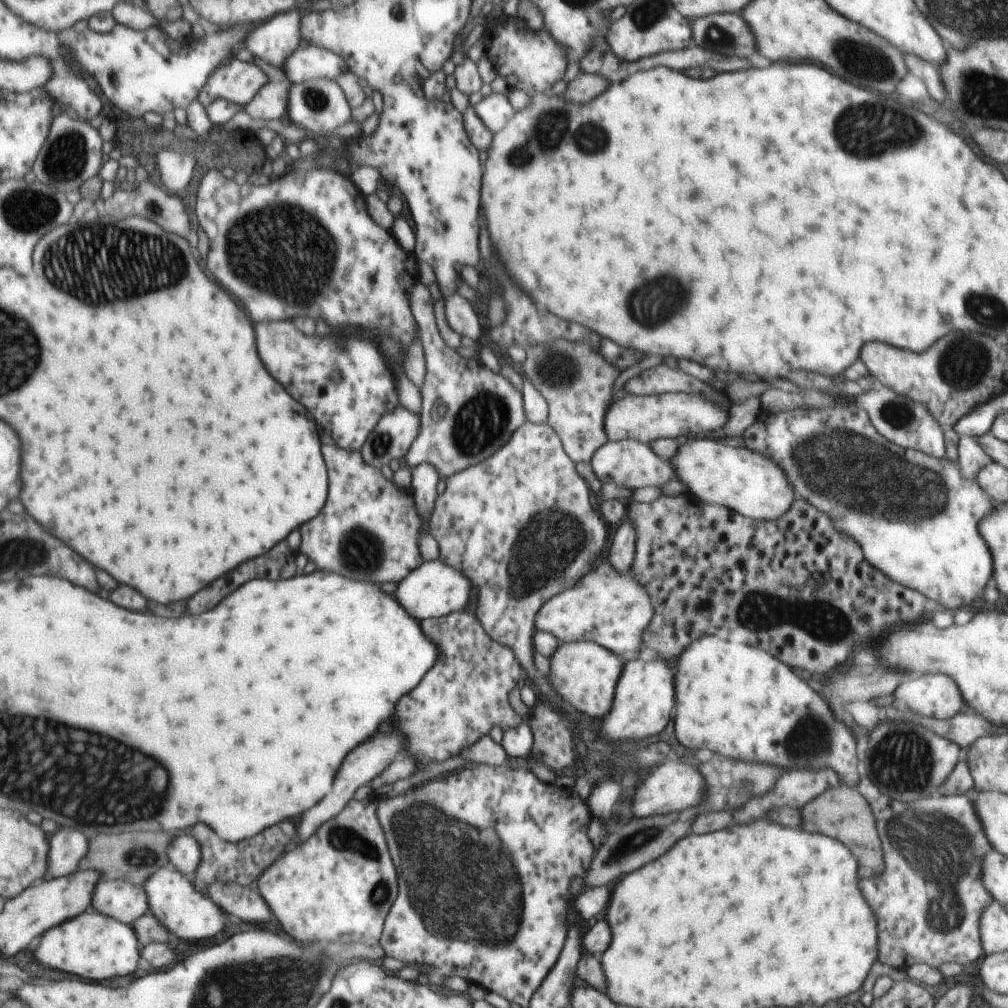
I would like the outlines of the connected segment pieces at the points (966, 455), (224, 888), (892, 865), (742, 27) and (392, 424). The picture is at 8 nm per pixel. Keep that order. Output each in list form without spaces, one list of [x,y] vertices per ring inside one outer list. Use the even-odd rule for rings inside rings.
[[[959,435],[957,440],[957,464],[959,473],[968,480],[975,480],[976,475],[993,460],[981,447],[976,437]]]
[[[212,883],[207,896],[228,914],[238,916],[244,922],[264,924],[273,912],[254,886],[243,887],[236,883]]]
[[[868,777],[861,778],[856,789],[870,805],[886,853],[884,874],[859,880],[860,892],[864,892],[874,914],[880,918],[877,920],[878,960],[903,970],[916,963],[926,963],[938,969],[946,962],[957,962],[962,966],[976,962],[984,954],[979,935],[981,912],[994,901],[981,881],[981,858],[993,849],[984,836],[970,794],[947,797],[932,794],[903,803],[880,792]]]
[[[740,12],[703,16],[690,24],[692,44],[710,52],[742,58],[756,51],[755,36]]]
[[[398,405],[390,412],[383,414],[378,424],[372,429],[360,450],[364,462],[374,468],[387,465],[391,460],[400,460],[411,447],[421,427],[421,417]]]

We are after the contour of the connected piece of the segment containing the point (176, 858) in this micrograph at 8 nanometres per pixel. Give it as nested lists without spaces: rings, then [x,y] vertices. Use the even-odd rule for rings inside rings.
[[[189,833],[174,834],[175,840],[167,848],[167,859],[174,868],[195,880],[195,870],[201,859],[201,849]]]

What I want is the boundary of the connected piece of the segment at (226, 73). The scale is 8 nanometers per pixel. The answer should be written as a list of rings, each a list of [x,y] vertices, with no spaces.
[[[228,59],[214,70],[206,86],[198,93],[197,100],[207,107],[216,99],[226,99],[244,109],[268,82],[268,76],[254,62]]]

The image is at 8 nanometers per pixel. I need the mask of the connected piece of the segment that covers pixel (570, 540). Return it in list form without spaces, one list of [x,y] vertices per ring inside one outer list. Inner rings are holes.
[[[526,421],[492,456],[446,479],[444,493],[435,500],[428,530],[439,544],[438,560],[463,572],[471,586],[478,590],[475,616],[487,635],[511,648],[526,670],[524,675],[528,682],[538,694],[545,695],[557,709],[569,715],[572,715],[571,708],[553,691],[547,678],[540,682],[540,688],[535,685],[534,680],[538,682],[540,678],[534,678],[532,638],[536,631],[535,616],[540,607],[553,596],[572,588],[572,584],[593,570],[592,565],[604,552],[606,536],[609,536],[606,522],[600,518],[593,504],[592,490],[576,471],[575,465],[564,450],[560,437],[547,422],[537,425]]]

